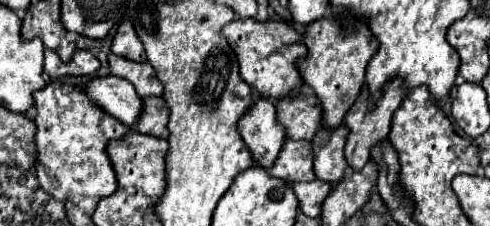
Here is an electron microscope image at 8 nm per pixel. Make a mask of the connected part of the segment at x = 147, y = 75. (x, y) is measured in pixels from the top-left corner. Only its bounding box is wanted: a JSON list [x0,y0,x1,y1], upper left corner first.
[108,54,162,96]

